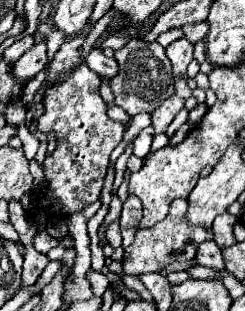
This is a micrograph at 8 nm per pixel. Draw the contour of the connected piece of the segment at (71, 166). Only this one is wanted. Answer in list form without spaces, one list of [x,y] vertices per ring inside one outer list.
[[[82,63],[68,81],[56,83],[46,89],[44,113],[38,119],[38,129],[42,133],[54,131],[58,137],[58,147],[44,161],[46,191],[38,195],[38,217],[52,217],[52,199],[58,199],[62,203],[62,211],[58,213],[60,217],[78,213],[100,199],[110,153],[122,141],[122,135],[126,131],[122,123],[112,121],[106,115],[106,103],[98,93],[100,83],[102,79],[92,69],[88,69],[86,63]]]

